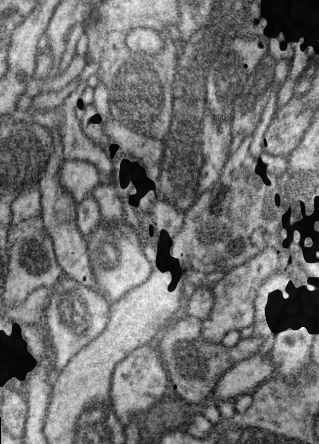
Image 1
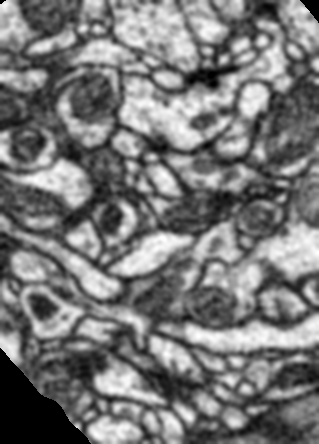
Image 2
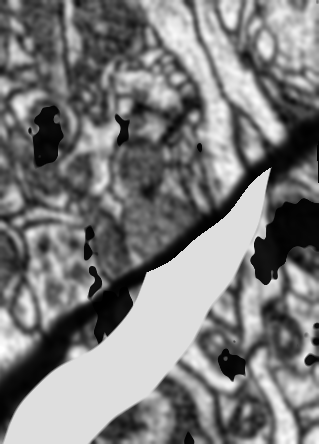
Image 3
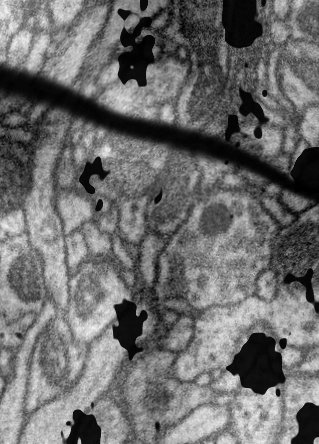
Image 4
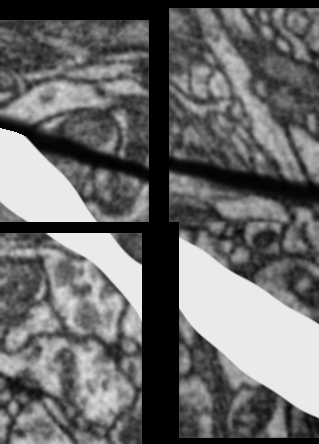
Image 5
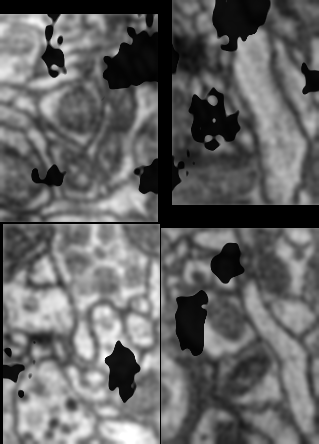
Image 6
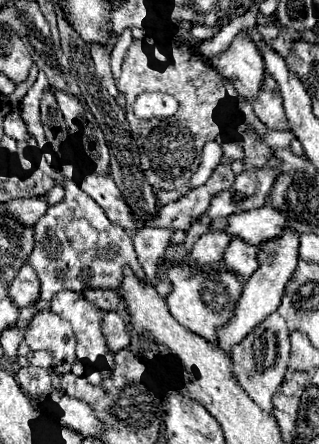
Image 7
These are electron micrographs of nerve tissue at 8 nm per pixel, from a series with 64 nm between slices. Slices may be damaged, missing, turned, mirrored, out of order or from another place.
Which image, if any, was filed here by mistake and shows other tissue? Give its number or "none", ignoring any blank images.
none

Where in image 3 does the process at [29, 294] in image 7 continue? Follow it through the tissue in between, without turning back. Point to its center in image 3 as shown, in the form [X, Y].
[26, 312]

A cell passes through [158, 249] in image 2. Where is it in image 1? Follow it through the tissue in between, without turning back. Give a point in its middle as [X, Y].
[78, 178]

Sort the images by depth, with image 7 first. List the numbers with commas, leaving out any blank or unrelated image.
7, 1, 4, 3, 6, 5, 2

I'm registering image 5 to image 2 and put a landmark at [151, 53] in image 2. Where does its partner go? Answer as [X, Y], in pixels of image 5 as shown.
[66, 433]

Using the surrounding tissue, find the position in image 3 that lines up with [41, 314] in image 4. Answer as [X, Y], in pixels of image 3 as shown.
[270, 375]

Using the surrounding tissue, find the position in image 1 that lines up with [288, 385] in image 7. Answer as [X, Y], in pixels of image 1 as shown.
[43, 341]

